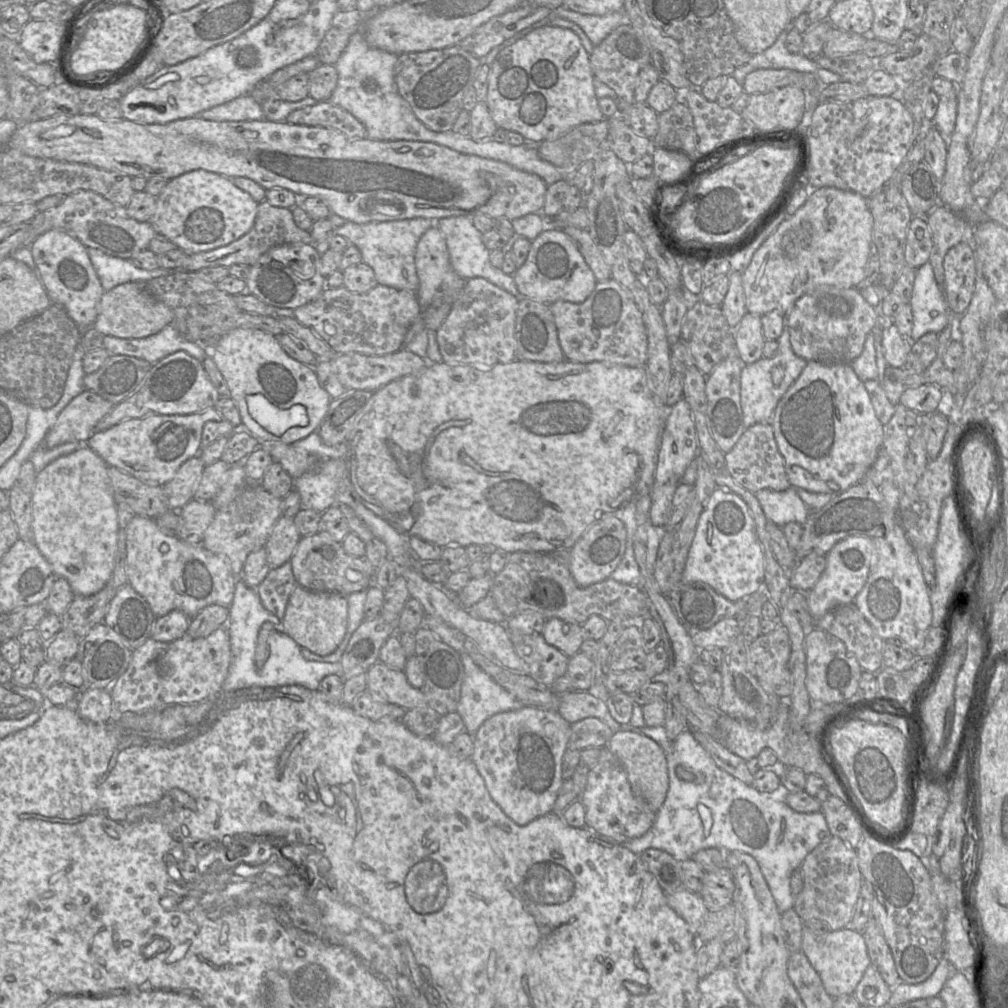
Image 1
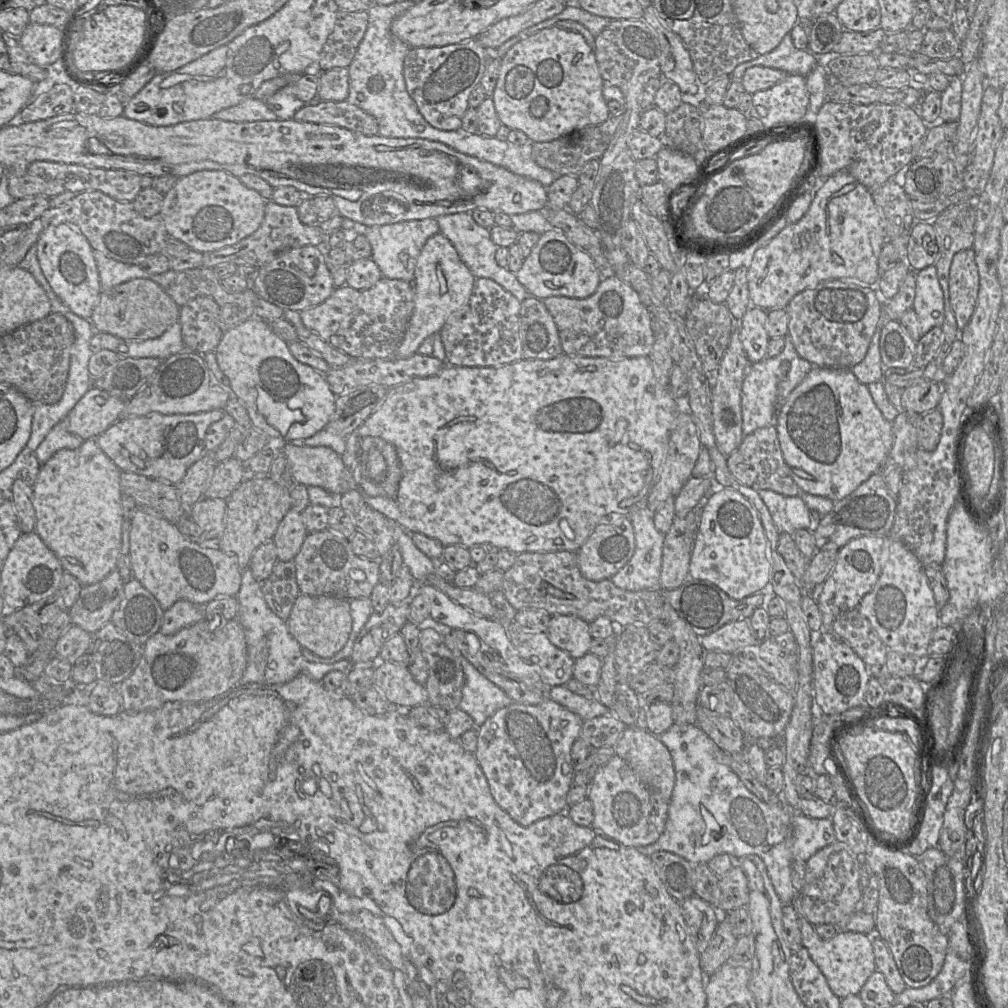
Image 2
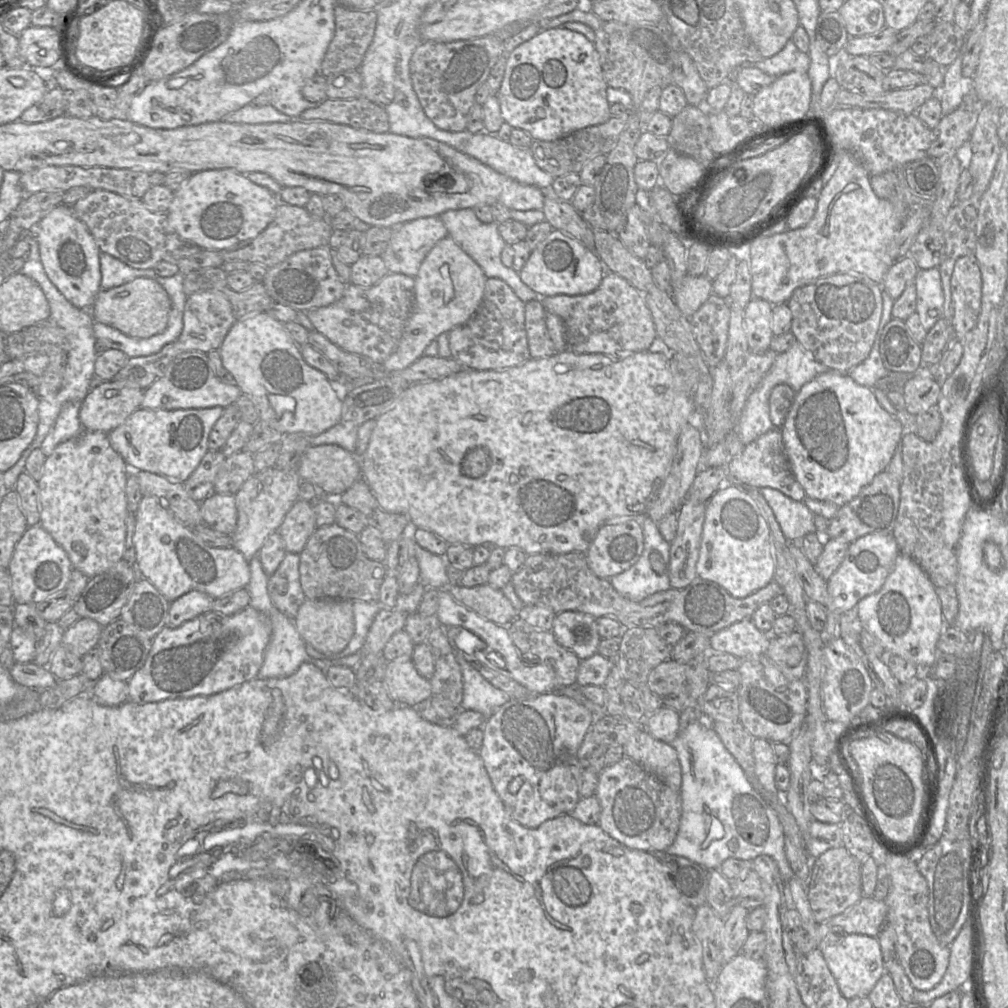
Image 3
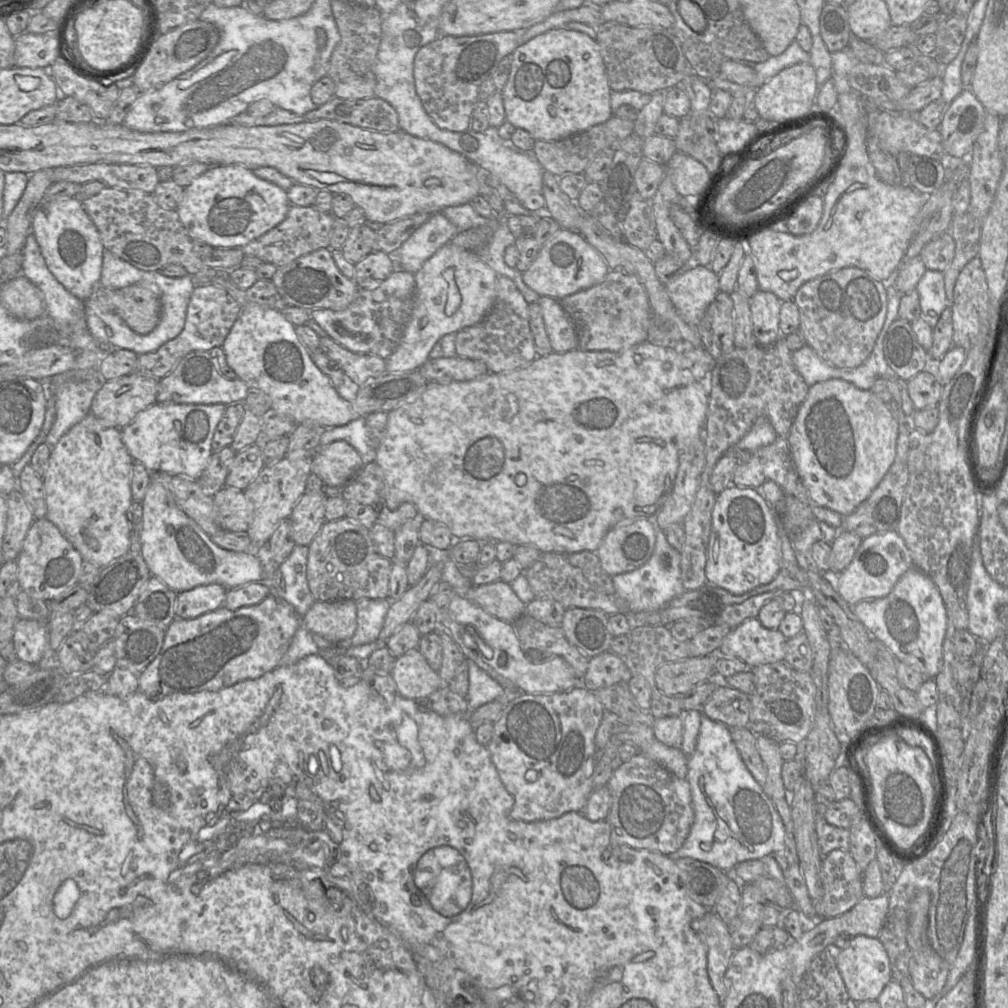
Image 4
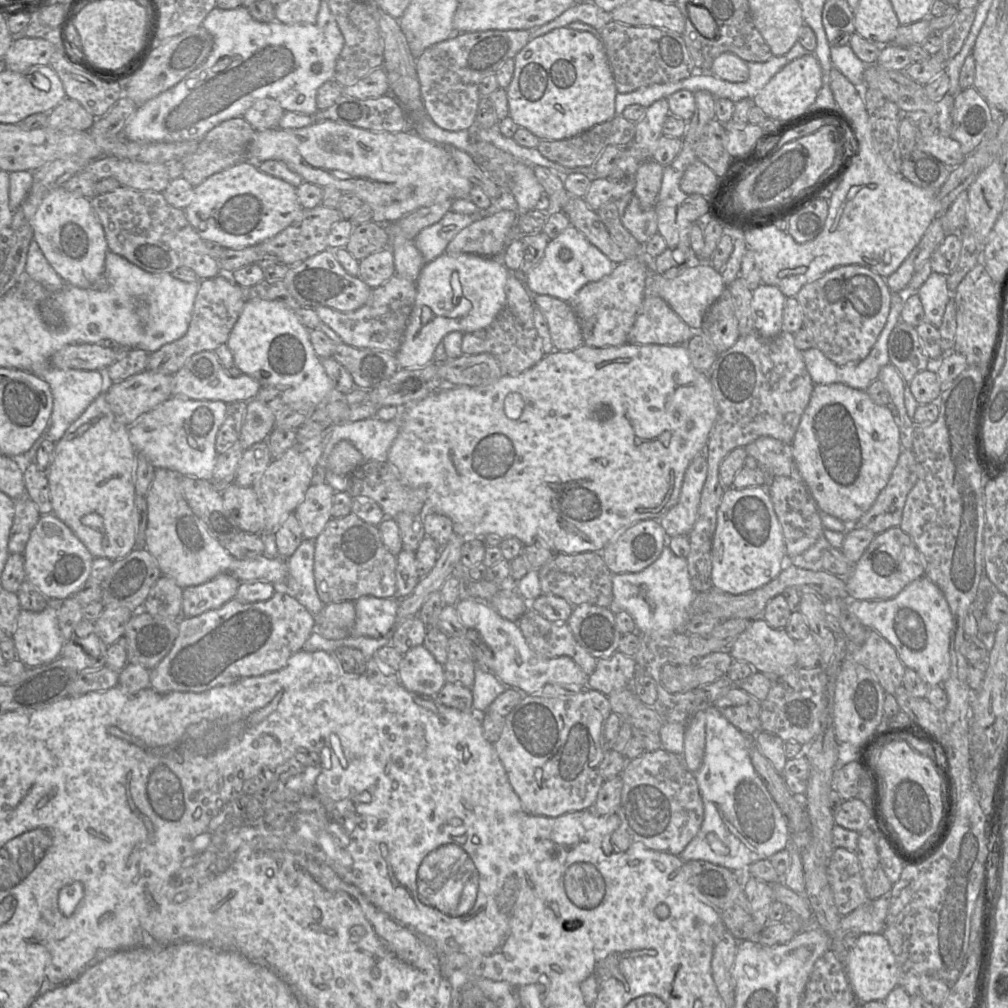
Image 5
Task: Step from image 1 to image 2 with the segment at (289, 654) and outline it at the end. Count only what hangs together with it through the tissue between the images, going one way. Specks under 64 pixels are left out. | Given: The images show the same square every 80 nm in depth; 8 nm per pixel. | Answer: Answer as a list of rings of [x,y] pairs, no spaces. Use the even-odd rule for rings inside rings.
[[[250,567],[245,568],[237,594],[239,607],[236,617],[244,630],[247,645],[247,664],[240,684],[284,684],[300,674],[309,676],[315,682],[322,682],[328,672],[343,671],[347,673],[352,668],[353,663],[350,659],[342,659],[332,664],[307,661],[302,655],[301,645],[289,633],[286,621],[268,607],[261,586],[261,583],[253,577]],[[263,649],[268,649],[268,657],[264,670],[260,670],[260,653]]]

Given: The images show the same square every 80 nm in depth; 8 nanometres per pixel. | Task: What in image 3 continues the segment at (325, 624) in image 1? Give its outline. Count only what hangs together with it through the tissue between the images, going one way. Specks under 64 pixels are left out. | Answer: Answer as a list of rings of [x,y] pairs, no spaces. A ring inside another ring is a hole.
[[[328,598],[306,599],[293,619],[294,625],[305,643],[311,644],[323,654],[338,654],[354,634],[353,602]]]

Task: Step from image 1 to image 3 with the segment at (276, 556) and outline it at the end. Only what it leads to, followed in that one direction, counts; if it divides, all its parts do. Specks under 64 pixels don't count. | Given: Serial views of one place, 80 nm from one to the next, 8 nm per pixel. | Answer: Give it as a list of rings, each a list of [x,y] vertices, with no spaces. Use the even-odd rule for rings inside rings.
[[[298,499],[277,530],[284,541],[287,553],[300,554],[310,536],[317,529],[313,506],[314,502]]]

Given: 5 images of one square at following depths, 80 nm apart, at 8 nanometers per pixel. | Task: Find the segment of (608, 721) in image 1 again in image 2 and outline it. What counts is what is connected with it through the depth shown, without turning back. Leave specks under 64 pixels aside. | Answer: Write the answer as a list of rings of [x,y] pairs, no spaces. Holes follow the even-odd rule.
[[[565,686],[548,688],[548,697],[577,714],[584,721],[612,714],[610,709],[601,703],[597,697],[586,698],[571,692]]]

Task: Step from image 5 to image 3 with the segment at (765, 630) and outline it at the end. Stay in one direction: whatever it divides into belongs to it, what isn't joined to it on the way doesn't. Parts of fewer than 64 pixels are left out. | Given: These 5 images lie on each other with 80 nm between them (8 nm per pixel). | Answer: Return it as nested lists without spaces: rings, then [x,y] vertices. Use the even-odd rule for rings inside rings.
[[[743,619],[710,636],[712,650],[737,658],[765,654],[769,643],[770,635],[760,631],[750,619]]]

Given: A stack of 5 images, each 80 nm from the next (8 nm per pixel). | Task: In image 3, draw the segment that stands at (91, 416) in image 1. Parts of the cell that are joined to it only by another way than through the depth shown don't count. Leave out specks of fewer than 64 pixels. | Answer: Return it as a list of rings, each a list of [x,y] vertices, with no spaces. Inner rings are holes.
[[[103,381],[89,390],[80,403],[79,419],[84,430],[109,433],[141,407],[144,390],[119,381]]]

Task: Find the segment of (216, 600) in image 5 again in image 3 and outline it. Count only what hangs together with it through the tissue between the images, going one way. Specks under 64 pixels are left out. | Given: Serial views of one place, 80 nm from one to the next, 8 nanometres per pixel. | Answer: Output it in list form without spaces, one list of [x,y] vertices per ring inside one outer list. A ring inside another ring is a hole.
[[[192,590],[170,604],[167,627],[176,628],[184,622],[212,611],[214,598],[201,591]]]

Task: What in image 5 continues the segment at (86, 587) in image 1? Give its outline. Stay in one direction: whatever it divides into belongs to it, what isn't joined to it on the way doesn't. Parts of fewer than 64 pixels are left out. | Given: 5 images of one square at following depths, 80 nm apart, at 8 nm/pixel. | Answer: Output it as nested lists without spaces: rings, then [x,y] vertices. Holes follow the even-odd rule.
[[[105,392],[101,393],[55,444],[54,458],[47,476],[52,513],[73,531],[94,558],[104,557],[112,561],[124,558],[135,549],[134,472],[138,455],[129,439],[129,427],[115,418]]]

